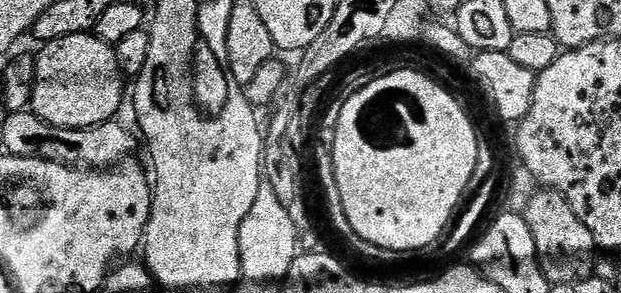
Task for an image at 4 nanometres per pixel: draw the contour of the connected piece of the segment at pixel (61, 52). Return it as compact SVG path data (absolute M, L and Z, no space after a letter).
M90 32L51 40L44 43L40 49L41 51L36 51L35 54L37 67L33 81L32 113L38 114L47 124L68 130L92 130L94 126L101 126L104 122L114 121L118 117L121 101L124 98L126 101L127 98L127 78L114 47L98 38L96 33Z

